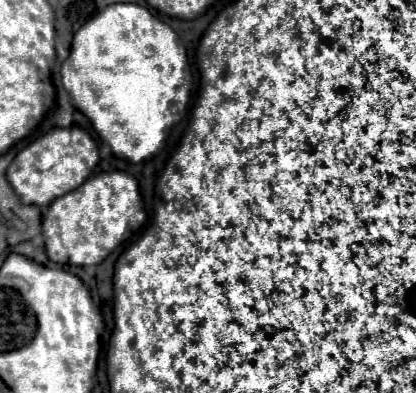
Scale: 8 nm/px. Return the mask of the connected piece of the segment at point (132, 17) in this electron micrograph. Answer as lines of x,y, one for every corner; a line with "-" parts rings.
111,4
87,20
73,36
71,54
61,66
61,76
65,90
91,120
101,140
111,146
115,156
129,162
141,162
163,148
172,126
185,118
193,94
193,76
187,66
185,46
165,22
139,4

